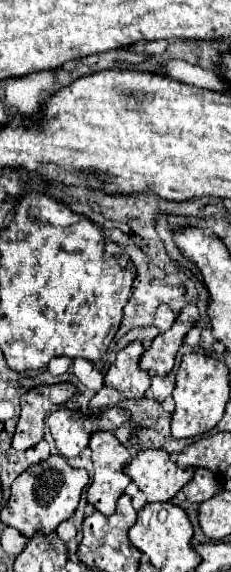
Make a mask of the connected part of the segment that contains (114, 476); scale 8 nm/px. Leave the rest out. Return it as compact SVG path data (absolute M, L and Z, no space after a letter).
M96 431L90 437L90 449L92 449L92 463L94 463L94 477L88 487L88 503L94 505L102 515L112 515L118 497L124 493L126 485L130 483L130 477L124 473L124 467L130 463L130 451L116 439L112 431Z

